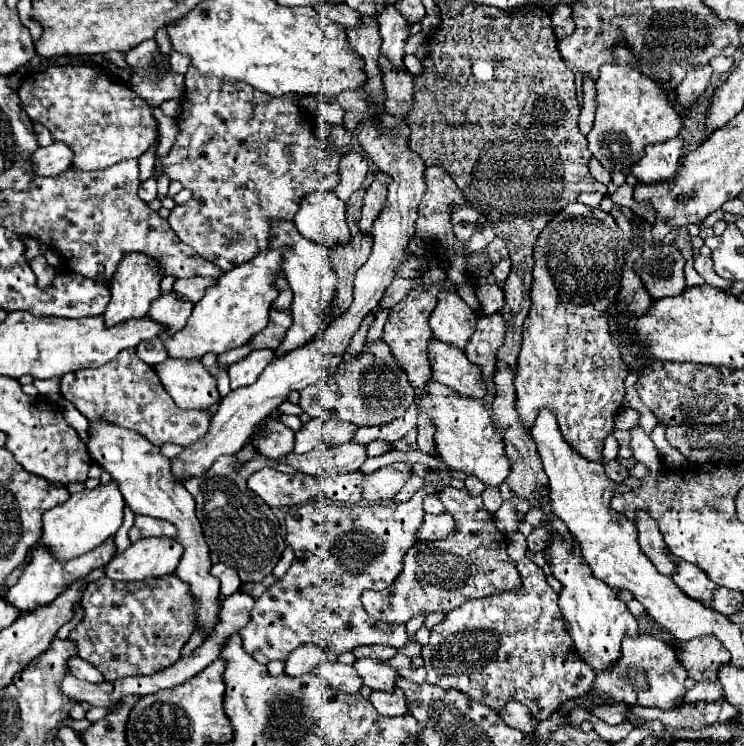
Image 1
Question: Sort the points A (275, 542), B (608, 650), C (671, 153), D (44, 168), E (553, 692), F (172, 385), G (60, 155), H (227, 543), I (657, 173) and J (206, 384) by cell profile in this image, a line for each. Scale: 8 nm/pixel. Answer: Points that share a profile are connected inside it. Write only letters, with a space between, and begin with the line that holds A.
A H
B
C I
D G
E
F J

